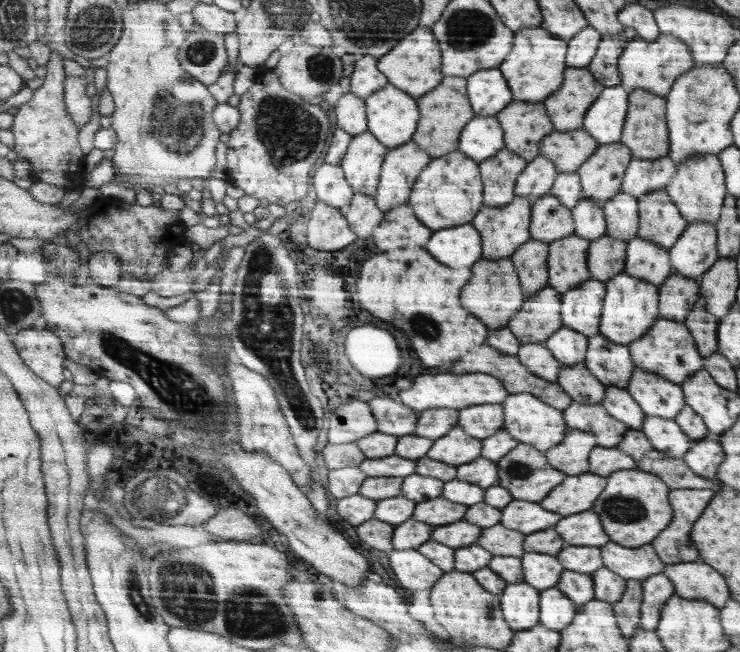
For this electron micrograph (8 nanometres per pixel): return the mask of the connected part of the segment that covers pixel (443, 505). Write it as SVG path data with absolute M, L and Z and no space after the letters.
M436 498L436 500L428 500L428 502L418 504L418 510L414 510L412 520L426 522L432 526L444 526L462 520L464 512L466 512L466 506L448 502L444 498Z

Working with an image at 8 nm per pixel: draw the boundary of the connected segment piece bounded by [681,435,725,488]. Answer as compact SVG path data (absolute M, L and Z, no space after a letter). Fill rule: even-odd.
M708 435L703 440L691 442L690 450L685 452L682 460L693 470L702 476L718 482L718 488L722 486L720 479L716 478L716 470L724 460L724 449L719 442L710 440Z

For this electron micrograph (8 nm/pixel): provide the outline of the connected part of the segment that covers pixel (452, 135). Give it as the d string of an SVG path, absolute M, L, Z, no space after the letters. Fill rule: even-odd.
M446 77L446 82L442 82L442 86L438 85L438 90L434 90L434 94L424 94L416 99L416 102L420 120L412 141L431 159L458 151L462 129L475 116L468 96L468 78Z

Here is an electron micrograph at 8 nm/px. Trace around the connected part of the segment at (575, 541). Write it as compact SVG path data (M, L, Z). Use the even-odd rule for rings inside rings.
M592 510L562 518L554 530L558 530L558 534L562 534L562 538L566 538L572 546L604 546L610 542Z

